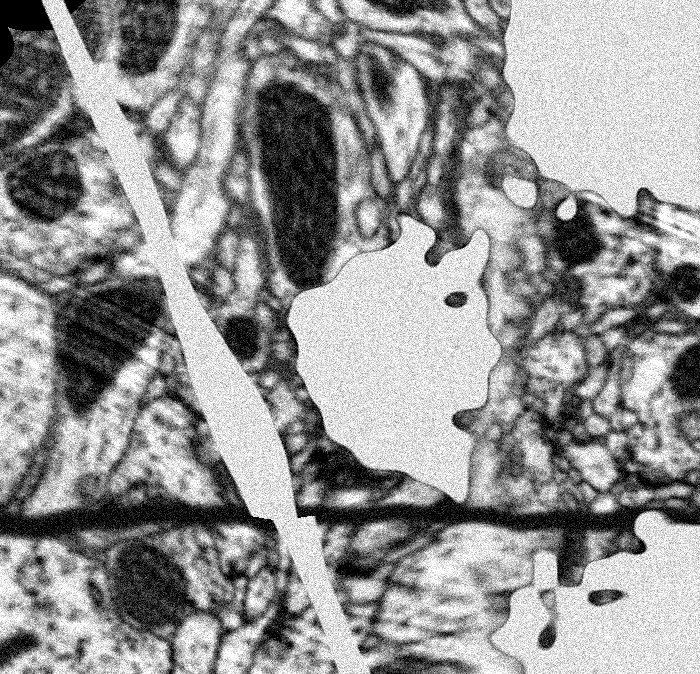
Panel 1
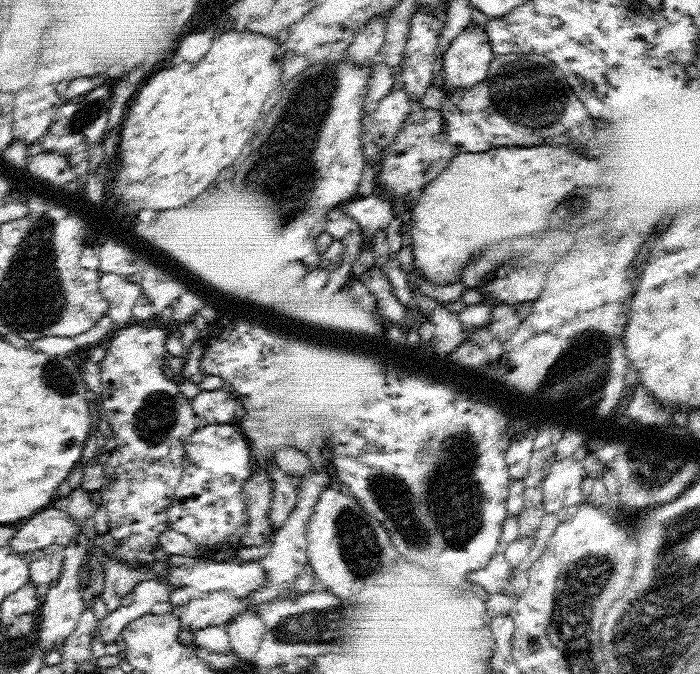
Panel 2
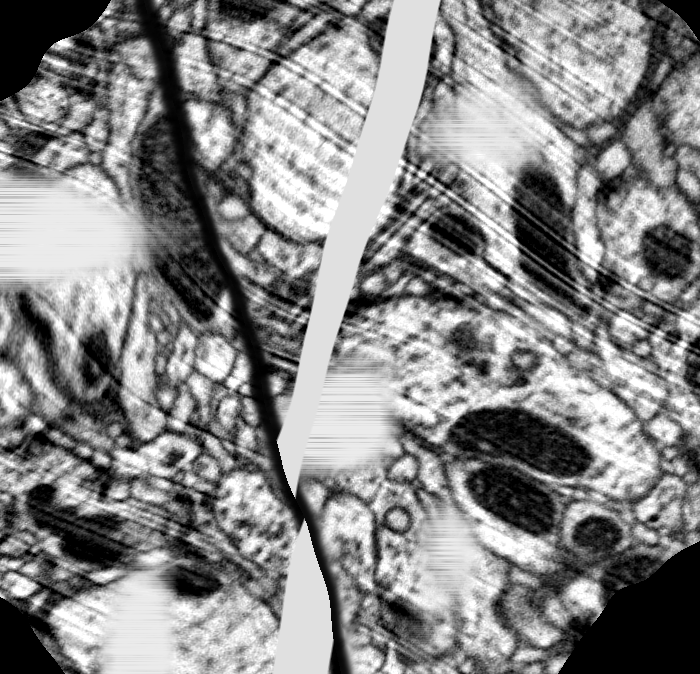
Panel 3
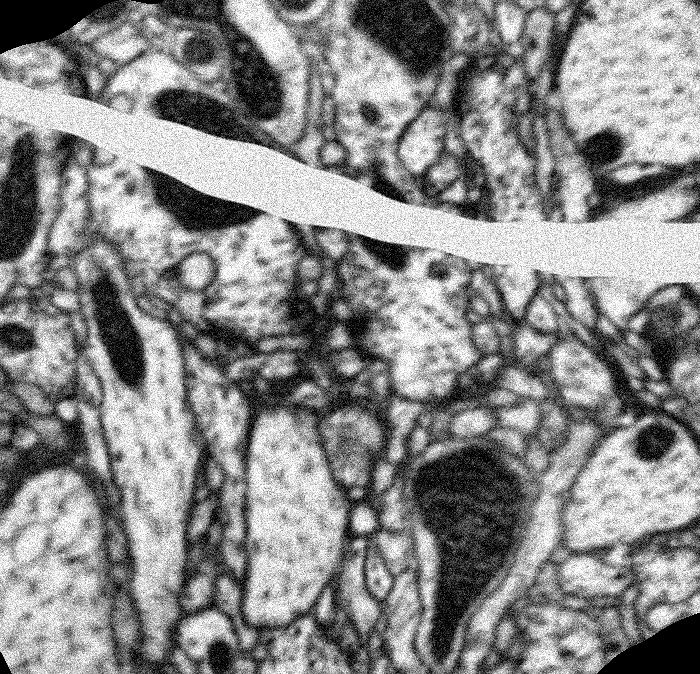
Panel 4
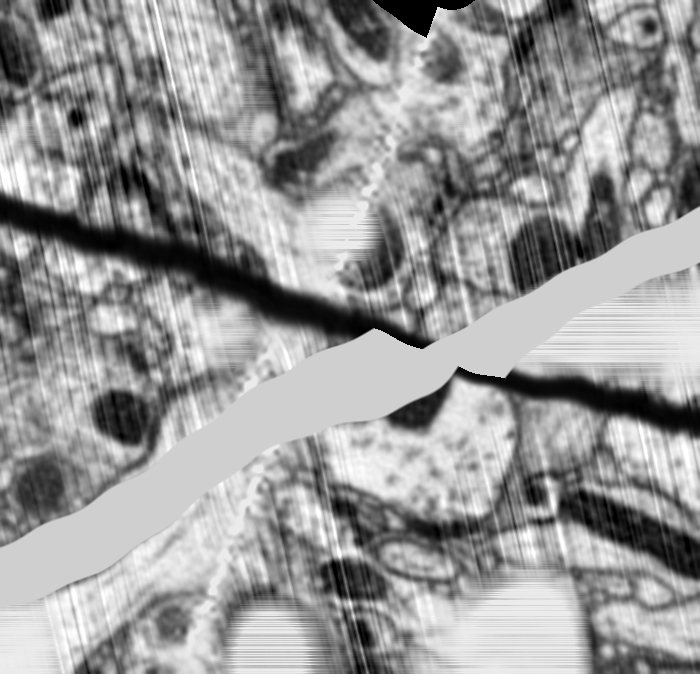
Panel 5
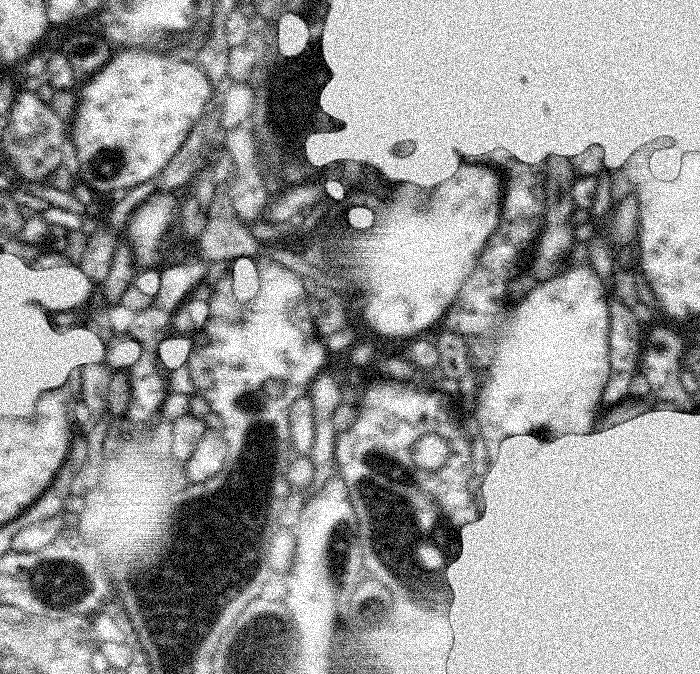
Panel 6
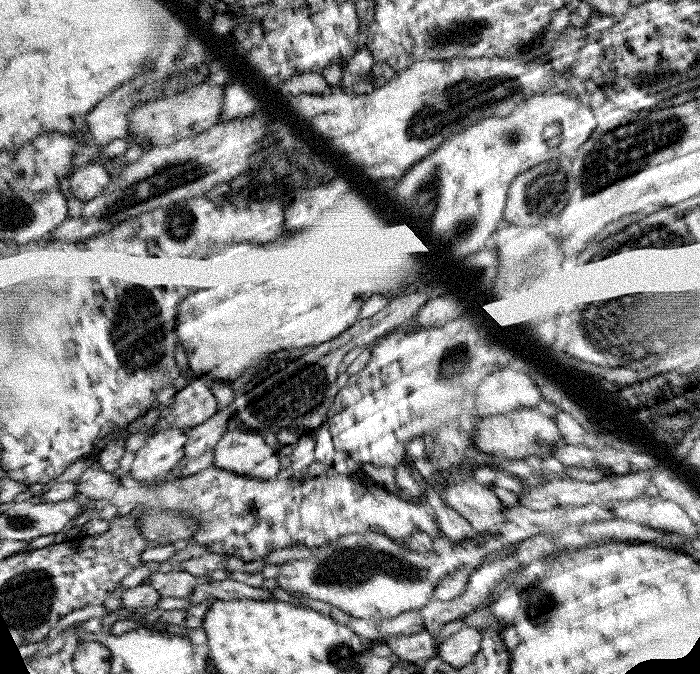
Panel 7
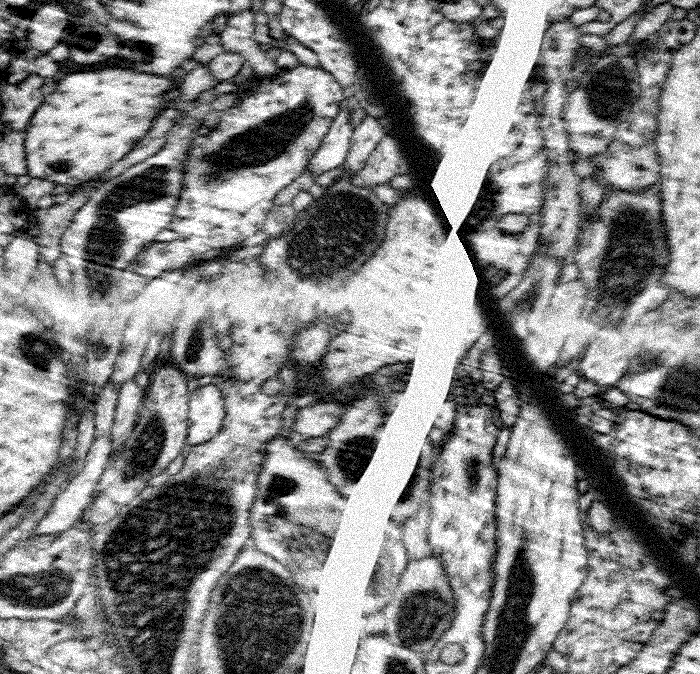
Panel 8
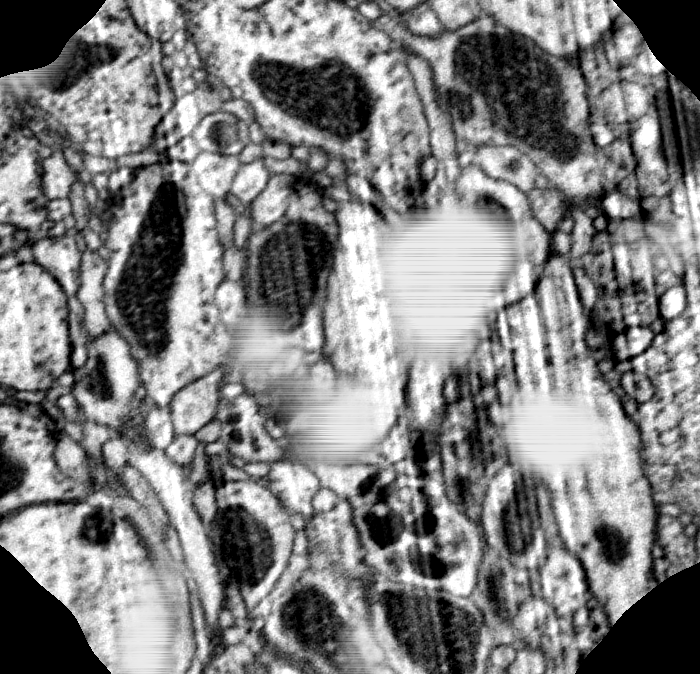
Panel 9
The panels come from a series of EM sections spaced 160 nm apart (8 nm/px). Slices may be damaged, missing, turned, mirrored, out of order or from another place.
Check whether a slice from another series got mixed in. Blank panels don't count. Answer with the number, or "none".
5

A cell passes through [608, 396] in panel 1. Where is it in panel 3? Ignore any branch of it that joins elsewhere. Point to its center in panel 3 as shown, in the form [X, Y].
[166, 456]

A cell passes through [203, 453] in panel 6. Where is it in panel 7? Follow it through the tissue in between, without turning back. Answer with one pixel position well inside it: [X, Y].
[503, 389]

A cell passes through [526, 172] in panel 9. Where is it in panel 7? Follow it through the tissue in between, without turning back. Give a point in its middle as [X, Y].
[164, 119]

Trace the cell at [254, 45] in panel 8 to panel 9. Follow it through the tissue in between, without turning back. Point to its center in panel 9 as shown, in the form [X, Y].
[60, 175]

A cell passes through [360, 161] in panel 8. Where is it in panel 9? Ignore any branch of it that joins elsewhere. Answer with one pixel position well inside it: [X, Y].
[251, 180]

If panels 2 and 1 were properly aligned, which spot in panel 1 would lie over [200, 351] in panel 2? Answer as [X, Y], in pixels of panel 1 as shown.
[534, 309]

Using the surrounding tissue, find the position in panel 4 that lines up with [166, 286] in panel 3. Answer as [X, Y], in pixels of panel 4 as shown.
[518, 461]

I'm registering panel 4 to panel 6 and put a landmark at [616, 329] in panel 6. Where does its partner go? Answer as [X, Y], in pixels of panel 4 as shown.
[113, 459]

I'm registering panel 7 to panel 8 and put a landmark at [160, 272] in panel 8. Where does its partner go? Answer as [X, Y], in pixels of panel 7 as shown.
[395, 512]

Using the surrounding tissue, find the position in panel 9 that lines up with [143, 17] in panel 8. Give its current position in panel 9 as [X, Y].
[0, 198]

